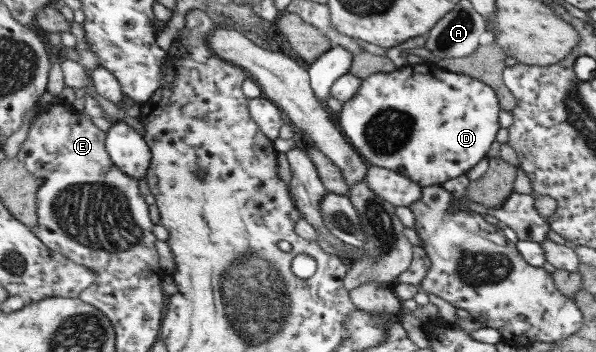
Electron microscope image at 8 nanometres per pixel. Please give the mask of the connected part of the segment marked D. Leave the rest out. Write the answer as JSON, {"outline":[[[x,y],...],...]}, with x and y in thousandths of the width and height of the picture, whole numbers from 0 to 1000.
{"outline":[[[721,176],[683,185],[658,205],[633,205],[612,222],[599,270],[576,295],[569,344],[570,361],[577,372],[584,401],[621,469],[653,477],[654,483],[669,489],[673,497],[686,500],[686,509],[705,520],[710,531],[720,531],[737,528],[747,520],[747,514],[773,503],[777,494],[784,497],[787,480],[794,480],[804,457],[810,457],[817,446],[817,435],[824,429],[827,406],[834,401],[834,378],[841,366],[837,321],[841,321],[842,310],[839,276],[831,261],[831,253],[819,236],[814,236],[812,227],[797,224],[794,216],[773,210],[772,205],[758,205],[742,193],[733,176]]]}

